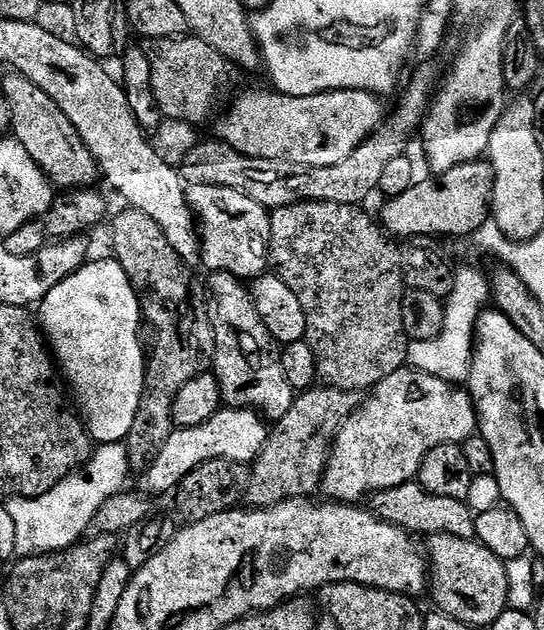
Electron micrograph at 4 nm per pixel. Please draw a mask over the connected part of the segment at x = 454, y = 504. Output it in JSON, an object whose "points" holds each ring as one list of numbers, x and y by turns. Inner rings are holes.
{"points":[[417,480,404,483,400,487,388,487,384,491,375,493,369,498,368,508,375,517,406,530,411,535,426,533,427,538,434,537,437,533,456,535,460,539,475,540,474,518,476,516,470,506,460,499,443,499,441,495,432,495,424,491]]}

